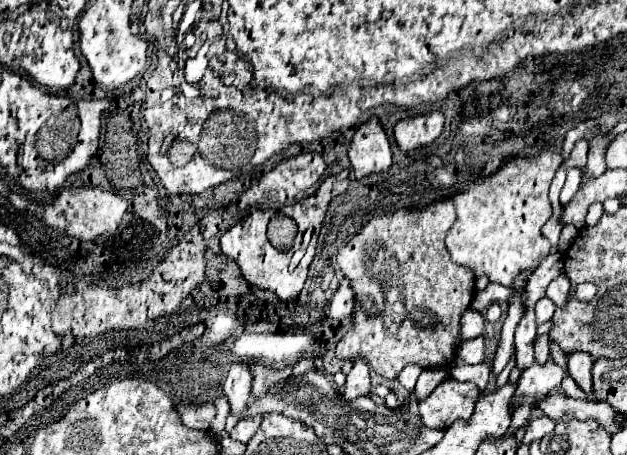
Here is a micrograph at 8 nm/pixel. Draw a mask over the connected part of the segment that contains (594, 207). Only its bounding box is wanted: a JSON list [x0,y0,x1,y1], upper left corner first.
[586,202,604,226]

